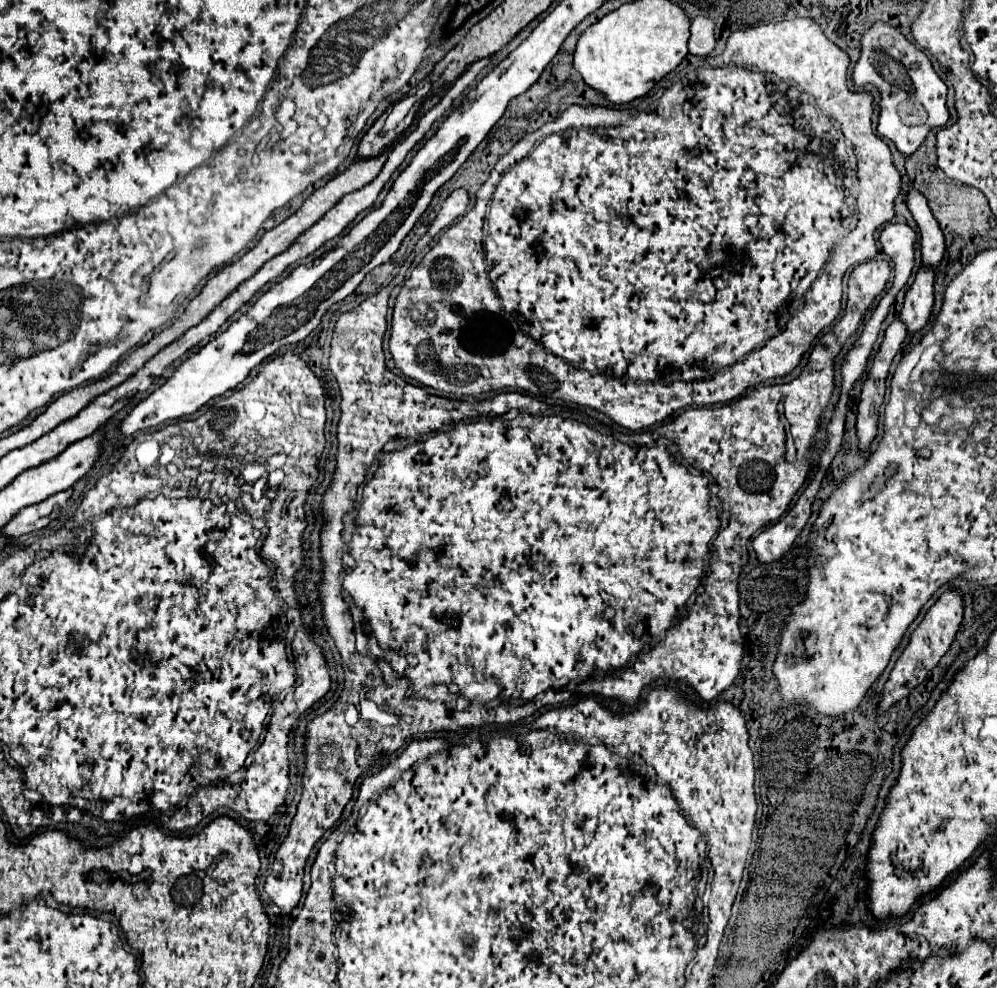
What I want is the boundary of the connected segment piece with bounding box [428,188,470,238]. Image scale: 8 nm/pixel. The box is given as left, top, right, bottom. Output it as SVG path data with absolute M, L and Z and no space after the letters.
M464 188L454 190L454 192L446 198L446 202L442 204L442 210L438 212L436 220L432 222L432 226L430 226L430 230L428 230L428 236L434 238L438 232L442 232L444 228L448 228L456 218L464 216L464 214L466 214L466 208L468 208L468 202L470 202L470 198L468 198L468 192L466 192Z

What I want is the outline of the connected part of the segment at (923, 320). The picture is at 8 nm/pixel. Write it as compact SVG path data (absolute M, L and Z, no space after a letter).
M922 266L914 284L906 292L904 306L898 316L900 322L906 324L908 334L916 334L928 324L932 304L934 304L934 274Z

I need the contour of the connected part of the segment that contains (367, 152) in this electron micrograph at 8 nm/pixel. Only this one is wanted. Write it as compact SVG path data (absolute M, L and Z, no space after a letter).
M418 100L412 106L412 110L408 112L408 116L398 124L398 128L394 128L394 130L388 130L386 134L380 134L382 132L382 128L384 128L384 120L388 118L391 112L391 106L372 124L372 128L366 132L366 136L362 138L362 142L360 142L360 148L358 148L358 156L364 156L364 158L370 158L370 156L378 156L388 144L392 144L396 138L398 138L398 134L402 134L408 126L410 126L410 122L412 122L412 118L414 118L414 114L416 114L416 110L418 110L418 106L420 106L420 102L422 100Z

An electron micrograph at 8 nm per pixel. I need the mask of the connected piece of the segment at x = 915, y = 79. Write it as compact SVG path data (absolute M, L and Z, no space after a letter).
M876 22L862 38L862 56L854 68L852 74L856 86L864 86L864 84L874 84L880 90L880 118L878 118L878 134L892 140L896 144L896 148L910 156L912 152L916 152L916 148L920 148L920 144L924 144L926 136L930 130L934 128L944 128L950 120L950 112L946 106L946 84L940 80L940 76L934 72L928 56L918 50L912 42L908 42L900 30Z

